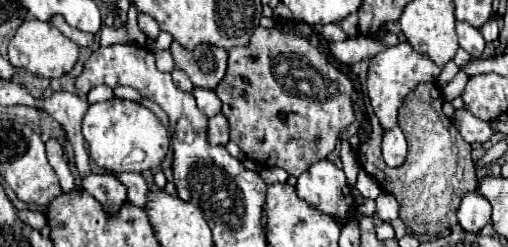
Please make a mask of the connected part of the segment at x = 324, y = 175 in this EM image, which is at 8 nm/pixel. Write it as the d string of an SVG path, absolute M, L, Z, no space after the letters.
M319 160L307 168L299 176L295 190L299 198L333 216L339 224L345 224L353 210L353 196L345 174L329 160Z

